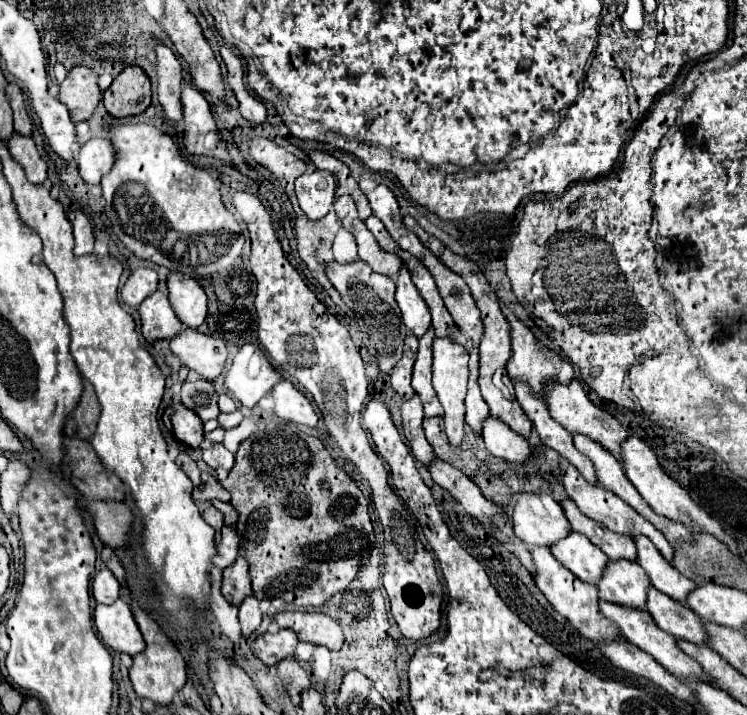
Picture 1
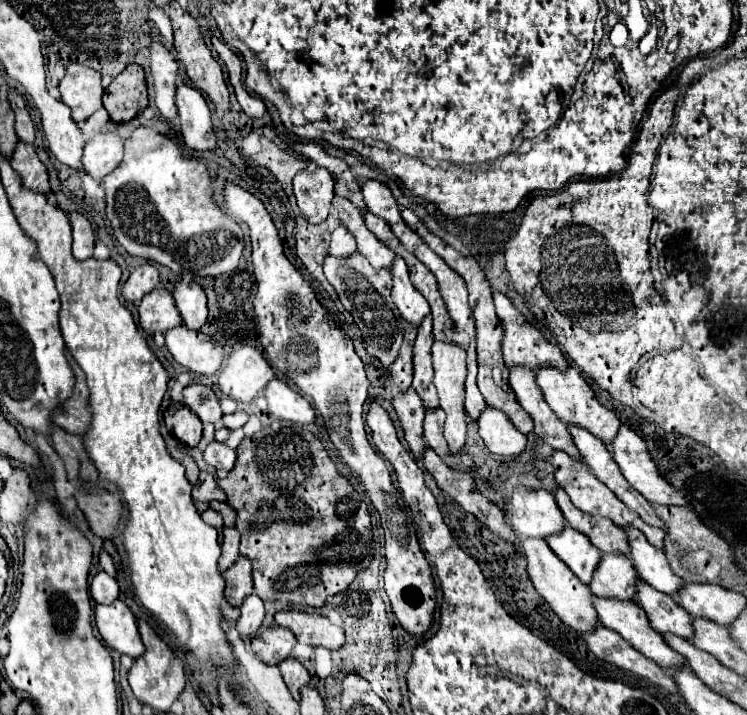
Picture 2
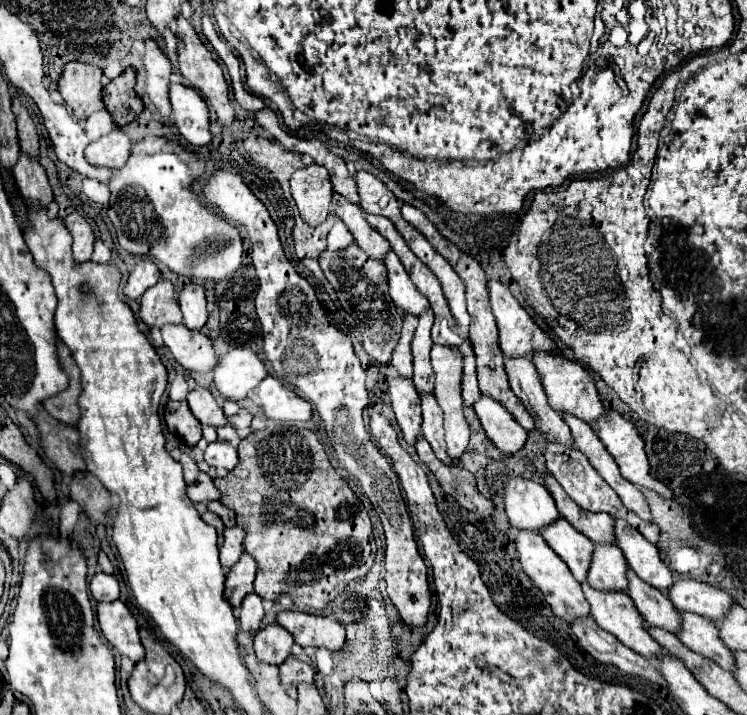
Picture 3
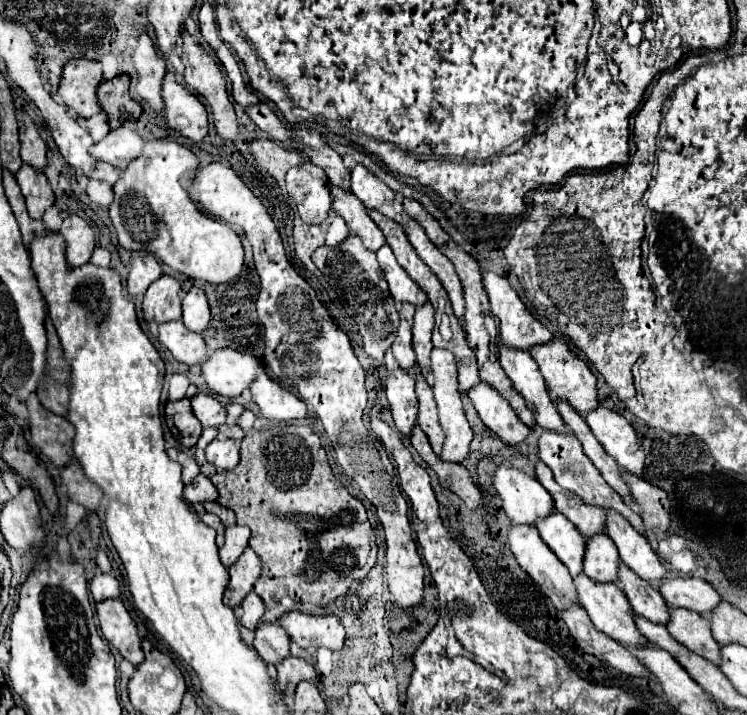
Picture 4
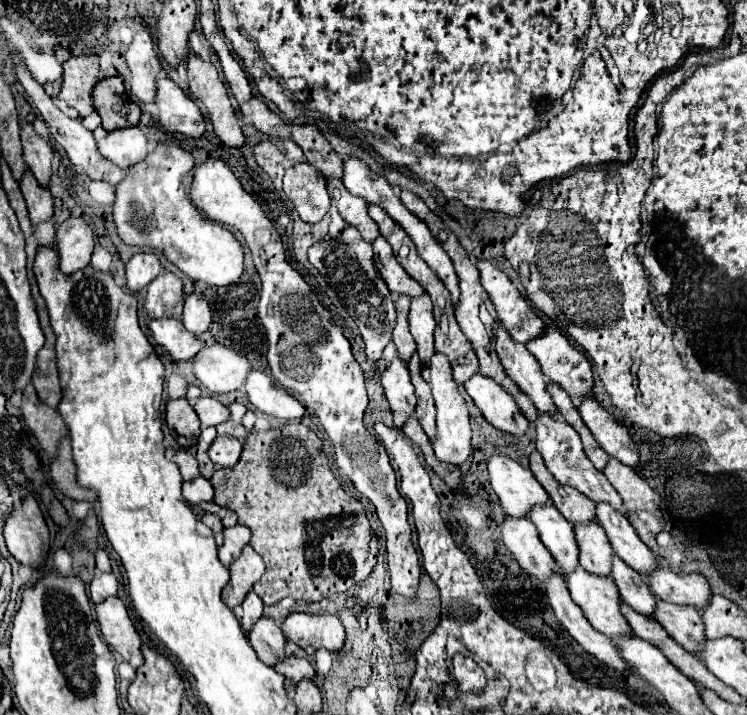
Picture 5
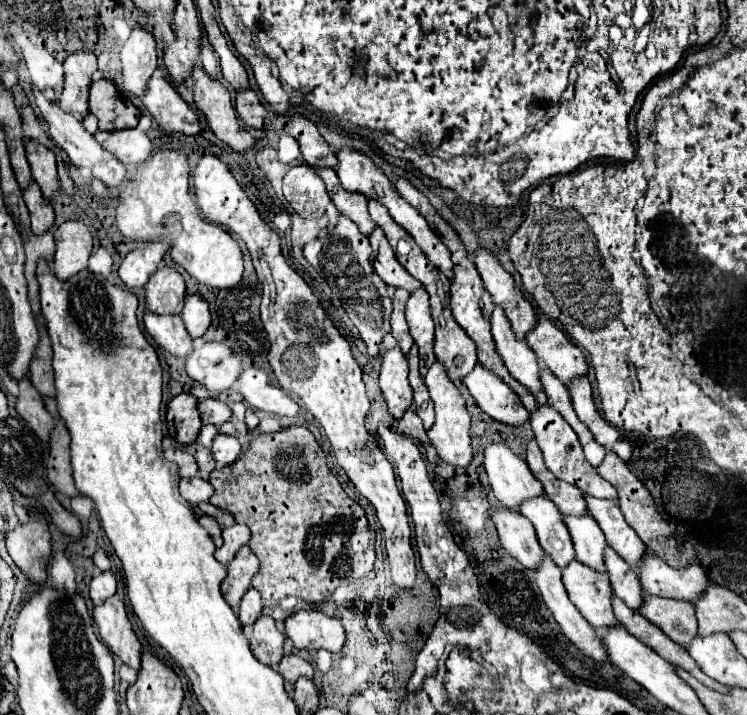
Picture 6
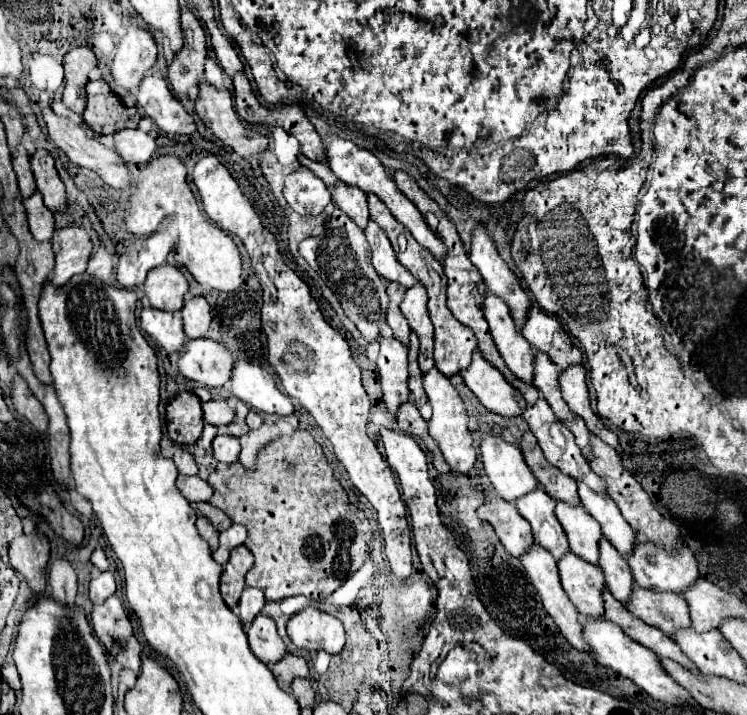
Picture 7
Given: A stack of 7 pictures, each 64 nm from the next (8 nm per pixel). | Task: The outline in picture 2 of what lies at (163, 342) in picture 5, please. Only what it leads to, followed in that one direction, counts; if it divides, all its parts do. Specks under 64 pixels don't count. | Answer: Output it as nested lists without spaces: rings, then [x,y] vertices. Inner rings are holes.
[[[186,326],[168,330],[164,336],[174,360],[186,370],[200,376],[212,376],[220,370],[224,360],[224,348],[210,336],[198,330],[190,330]]]

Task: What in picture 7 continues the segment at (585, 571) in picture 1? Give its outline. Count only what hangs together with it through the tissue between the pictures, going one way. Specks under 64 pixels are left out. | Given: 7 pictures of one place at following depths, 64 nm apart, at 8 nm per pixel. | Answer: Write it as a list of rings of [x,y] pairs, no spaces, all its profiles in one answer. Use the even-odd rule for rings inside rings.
[[[538,486],[528,496],[522,496],[520,500],[516,500],[518,512],[532,524],[534,542],[540,544],[544,550],[552,552],[556,560],[560,560],[564,552],[570,552],[570,548],[568,548],[568,538],[562,530],[562,524],[554,514],[554,508],[556,508],[554,504],[556,502],[544,492],[542,486]]]

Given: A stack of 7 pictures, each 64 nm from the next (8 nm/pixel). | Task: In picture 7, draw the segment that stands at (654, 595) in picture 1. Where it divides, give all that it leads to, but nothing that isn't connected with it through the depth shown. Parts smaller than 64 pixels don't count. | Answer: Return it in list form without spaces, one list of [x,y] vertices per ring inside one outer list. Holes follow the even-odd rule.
[[[606,538],[600,540],[600,568],[606,574],[606,586],[612,592],[612,596],[618,598],[620,602],[628,600],[628,596],[632,596],[632,588],[634,588],[632,572],[628,568],[628,562],[624,560],[624,556],[620,556]]]

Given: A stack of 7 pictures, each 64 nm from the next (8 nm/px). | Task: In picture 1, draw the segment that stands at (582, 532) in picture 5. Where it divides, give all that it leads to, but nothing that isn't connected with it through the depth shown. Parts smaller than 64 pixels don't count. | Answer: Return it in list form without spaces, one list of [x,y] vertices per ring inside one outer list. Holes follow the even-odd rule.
[[[618,560],[608,562],[604,576],[596,586],[602,600],[626,608],[644,610],[648,588],[652,588],[652,582],[648,580],[648,574],[640,568],[640,564],[630,560]]]

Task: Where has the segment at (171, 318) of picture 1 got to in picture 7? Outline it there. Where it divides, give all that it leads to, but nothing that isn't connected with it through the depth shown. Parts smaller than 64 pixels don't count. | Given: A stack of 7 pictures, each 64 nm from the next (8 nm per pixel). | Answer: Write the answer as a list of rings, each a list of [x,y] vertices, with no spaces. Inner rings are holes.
[[[162,264],[152,268],[152,272],[148,272],[144,290],[152,308],[176,312],[184,306],[184,294],[188,292],[188,282],[176,266]]]

